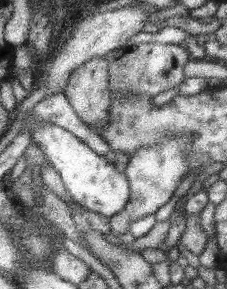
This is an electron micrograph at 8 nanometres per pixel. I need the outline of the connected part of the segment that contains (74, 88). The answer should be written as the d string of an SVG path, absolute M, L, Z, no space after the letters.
M98 56L78 66L72 72L65 94L97 134L107 130L114 103L112 58Z

